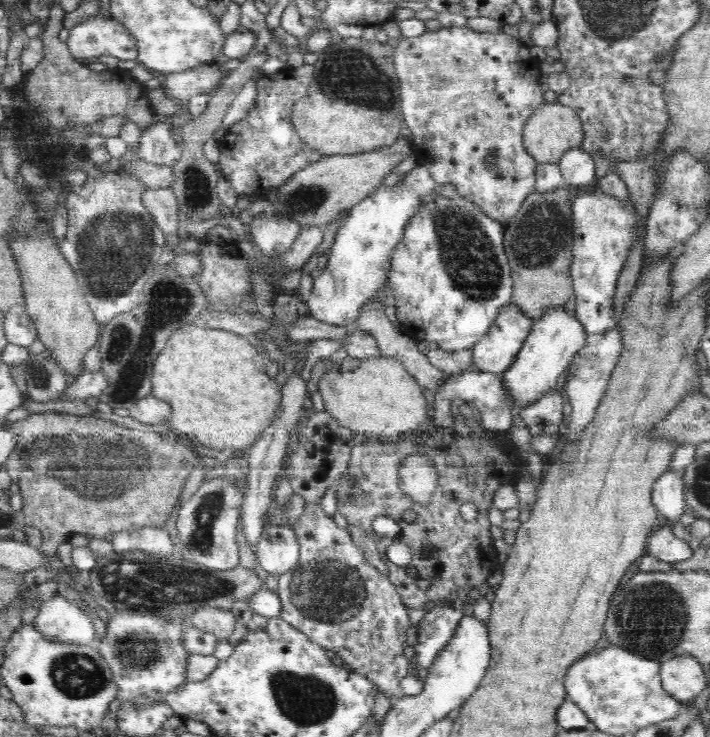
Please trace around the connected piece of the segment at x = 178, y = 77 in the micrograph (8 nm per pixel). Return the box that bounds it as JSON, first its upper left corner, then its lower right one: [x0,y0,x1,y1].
[161,64,224,99]

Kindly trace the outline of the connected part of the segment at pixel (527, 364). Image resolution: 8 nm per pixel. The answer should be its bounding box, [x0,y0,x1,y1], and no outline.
[502,305,587,408]

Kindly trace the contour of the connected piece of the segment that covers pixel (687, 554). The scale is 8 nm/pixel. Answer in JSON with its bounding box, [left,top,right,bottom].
[646,527,693,563]

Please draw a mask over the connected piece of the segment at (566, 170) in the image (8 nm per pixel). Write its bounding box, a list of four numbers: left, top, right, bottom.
[559,147,594,188]

